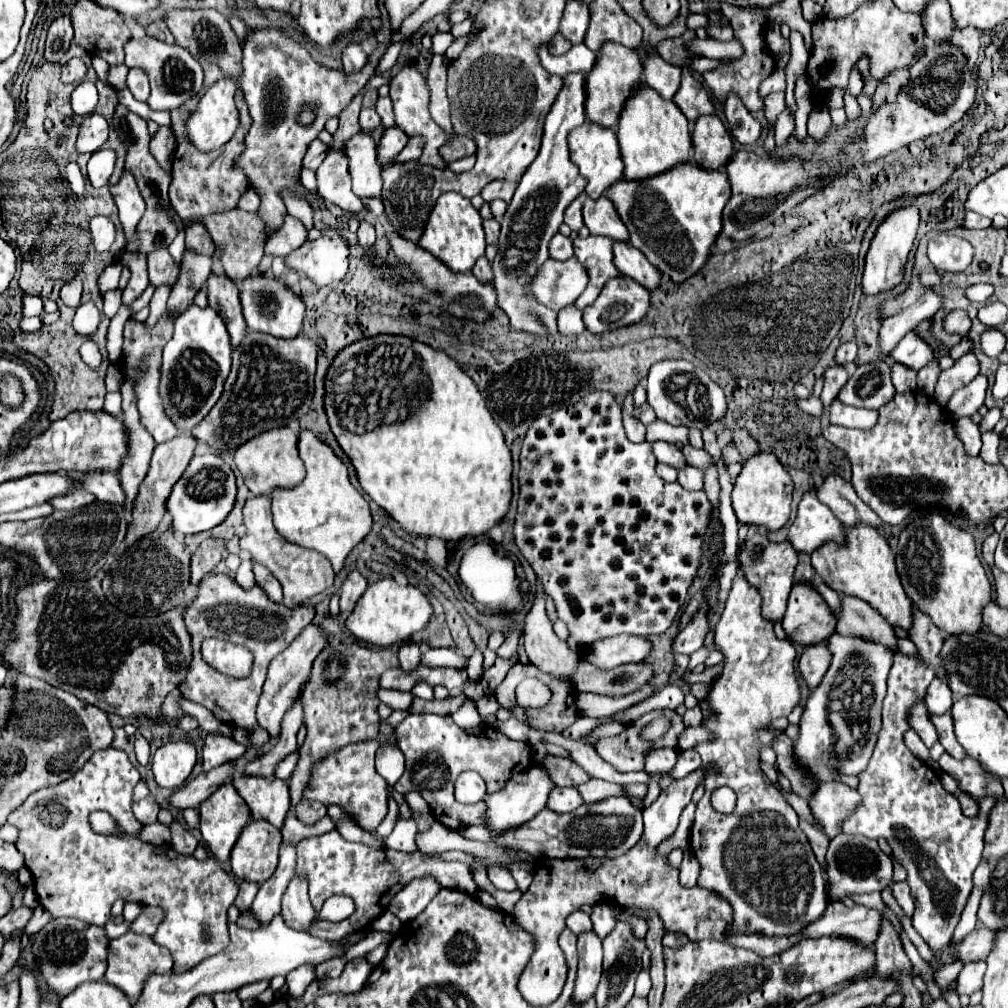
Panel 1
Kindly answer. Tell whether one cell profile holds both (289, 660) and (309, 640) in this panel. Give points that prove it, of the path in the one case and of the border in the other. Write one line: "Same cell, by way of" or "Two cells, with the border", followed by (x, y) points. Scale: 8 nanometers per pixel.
Same cell, by way of (299, 648)

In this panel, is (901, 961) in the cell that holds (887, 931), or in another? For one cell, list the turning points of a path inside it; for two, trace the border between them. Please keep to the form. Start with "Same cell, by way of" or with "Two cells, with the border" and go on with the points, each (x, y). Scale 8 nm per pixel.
Same cell, by way of (897, 949)

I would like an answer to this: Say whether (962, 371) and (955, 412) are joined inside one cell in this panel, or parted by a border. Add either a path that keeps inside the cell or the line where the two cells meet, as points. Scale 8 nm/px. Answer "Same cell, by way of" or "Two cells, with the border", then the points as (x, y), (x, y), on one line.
Two cells, with the border (945, 406), (948, 405), (952, 395), (958, 389), (971, 383), (979, 374)

